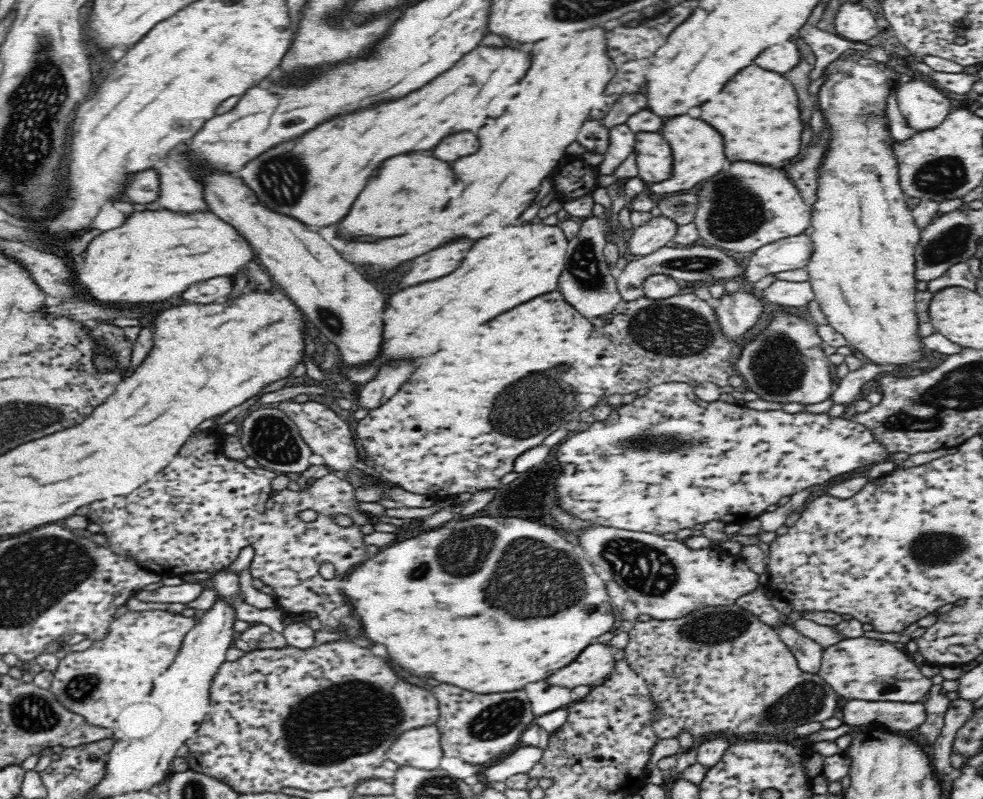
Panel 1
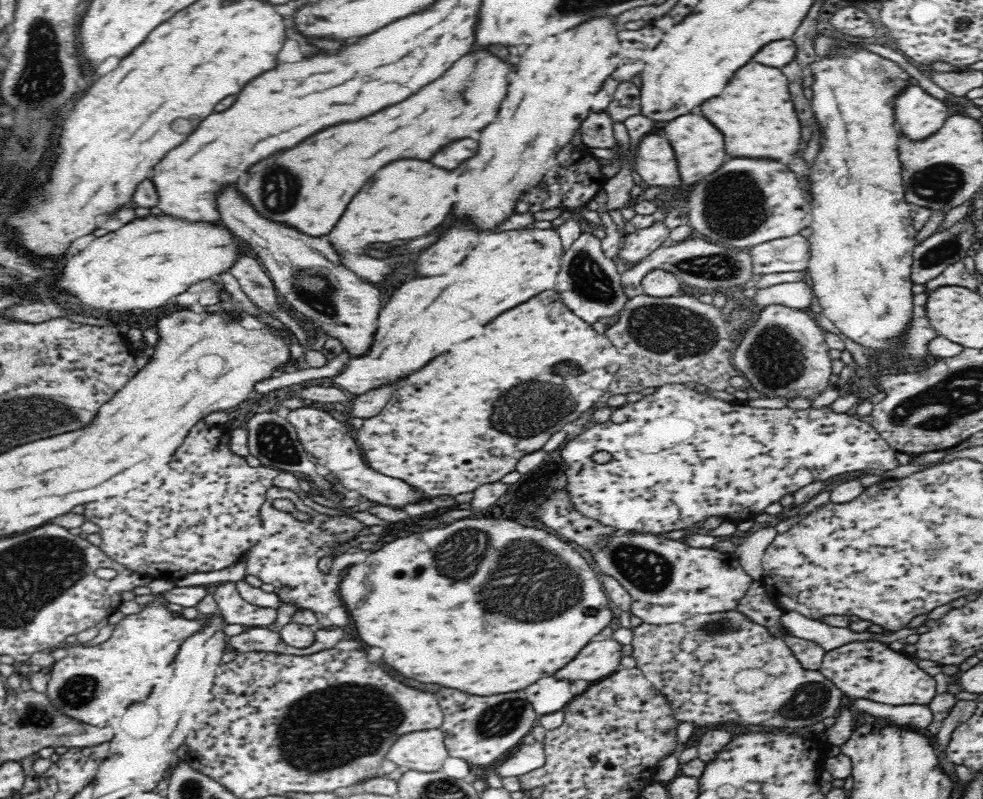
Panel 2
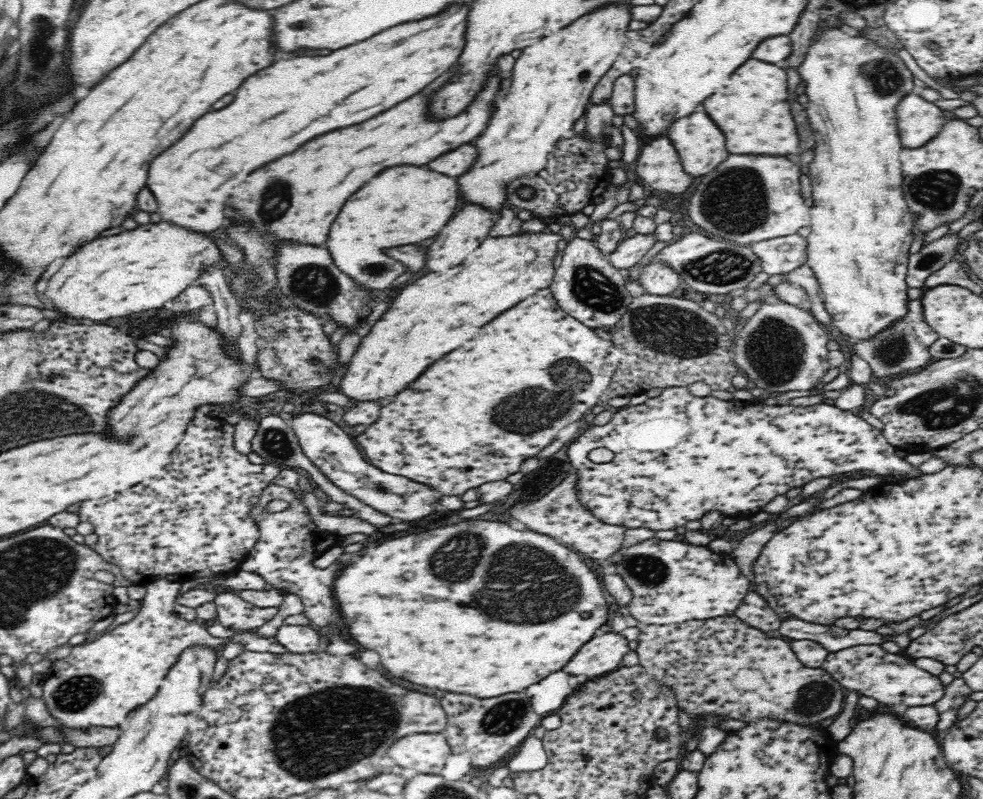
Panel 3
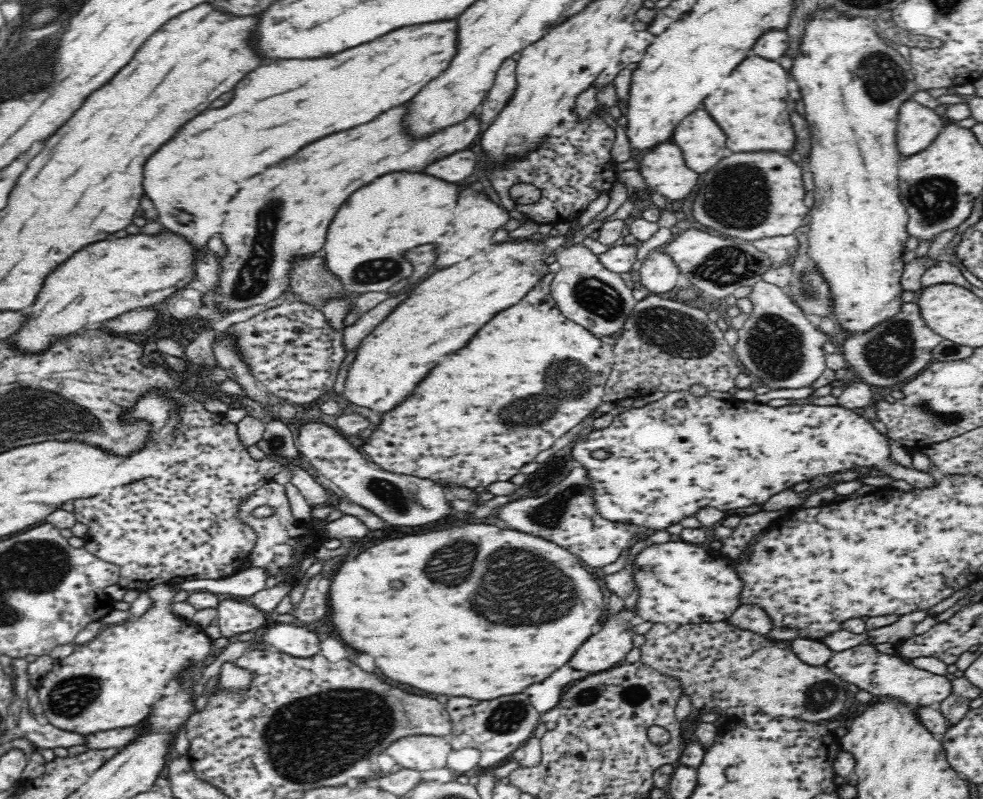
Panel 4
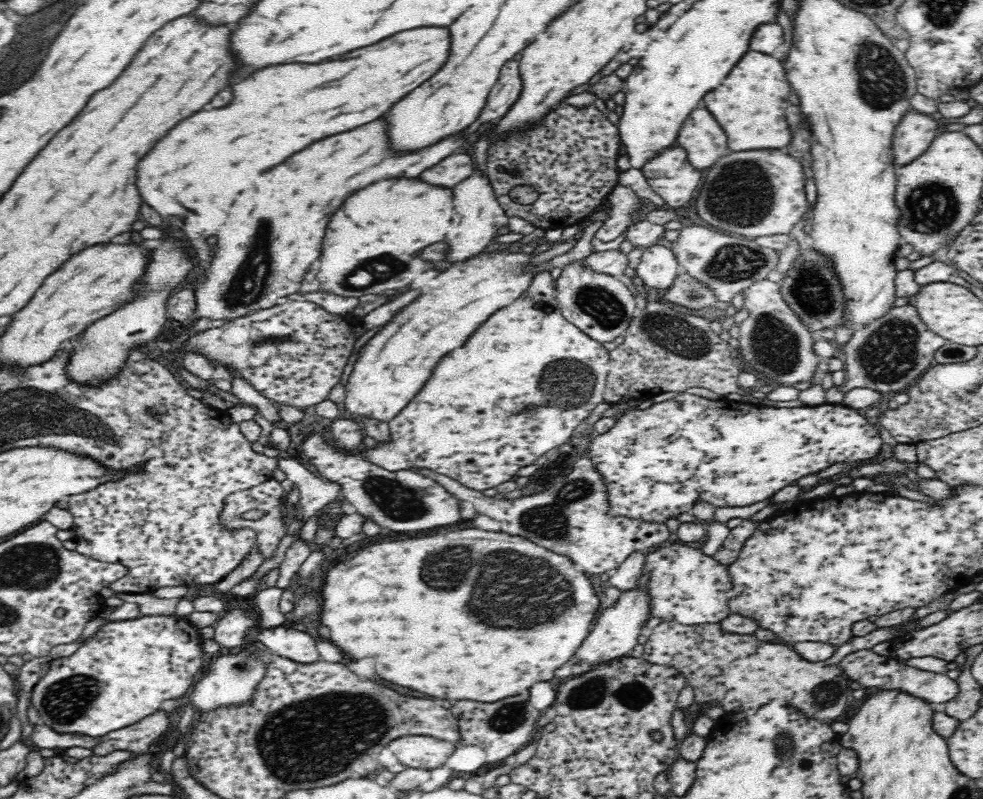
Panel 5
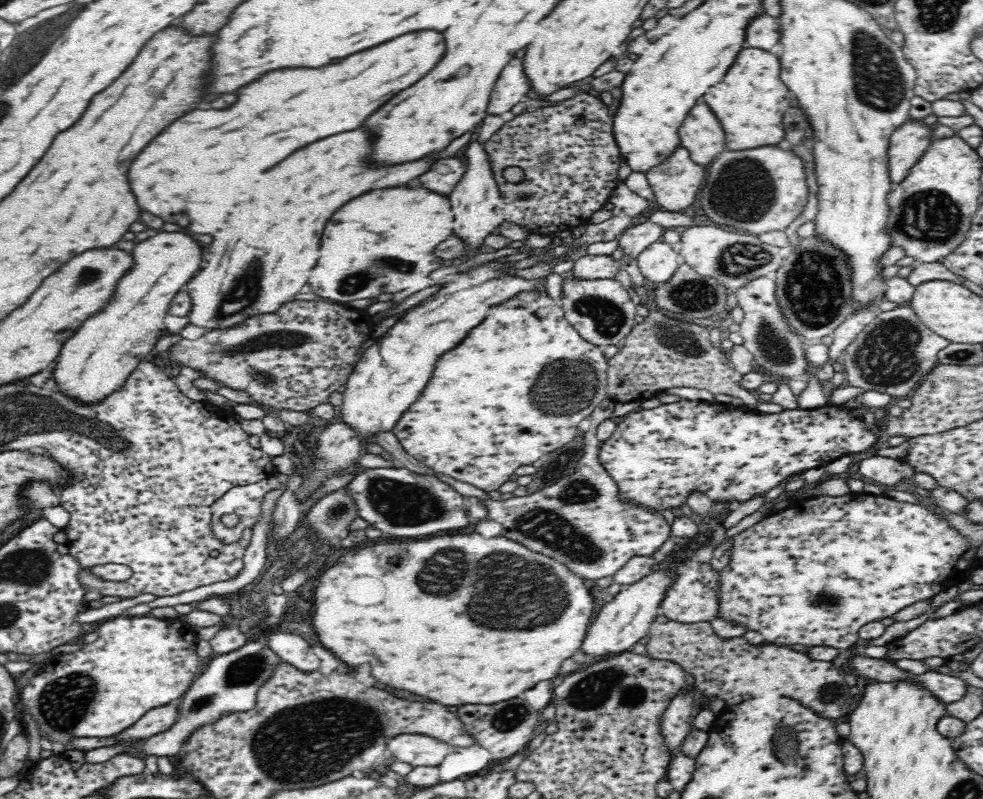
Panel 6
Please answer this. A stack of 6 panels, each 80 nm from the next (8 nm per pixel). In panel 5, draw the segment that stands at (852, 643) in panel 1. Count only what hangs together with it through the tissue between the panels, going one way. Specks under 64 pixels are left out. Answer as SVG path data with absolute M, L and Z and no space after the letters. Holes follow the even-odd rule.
M861 649L853 651L840 662L836 662L838 669L842 671L850 682L858 682L864 688L875 687L876 690L894 690L908 693L916 698L928 702L948 702L958 694L958 683L950 679L946 674L936 674L926 670L920 670L891 655L883 656L872 651L872 649Z

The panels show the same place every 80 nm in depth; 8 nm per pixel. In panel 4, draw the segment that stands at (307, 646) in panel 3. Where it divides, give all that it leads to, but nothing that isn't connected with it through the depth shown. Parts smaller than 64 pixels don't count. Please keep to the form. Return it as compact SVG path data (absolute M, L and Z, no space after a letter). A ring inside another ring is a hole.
M274 623L261 640L271 644L276 651L292 656L314 656L320 653L318 631L311 626L296 626L293 624Z

